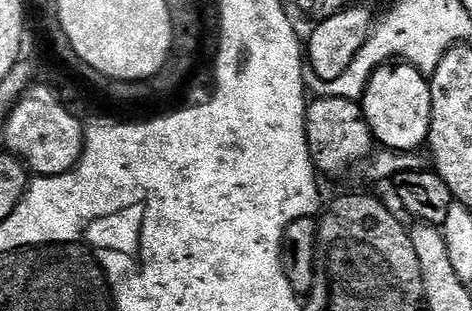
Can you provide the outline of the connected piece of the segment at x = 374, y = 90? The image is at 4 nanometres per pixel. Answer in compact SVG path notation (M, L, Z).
M399 61L379 66L368 80L360 101L375 143L388 150L418 150L427 145L432 120L432 92L429 77L415 66Z

